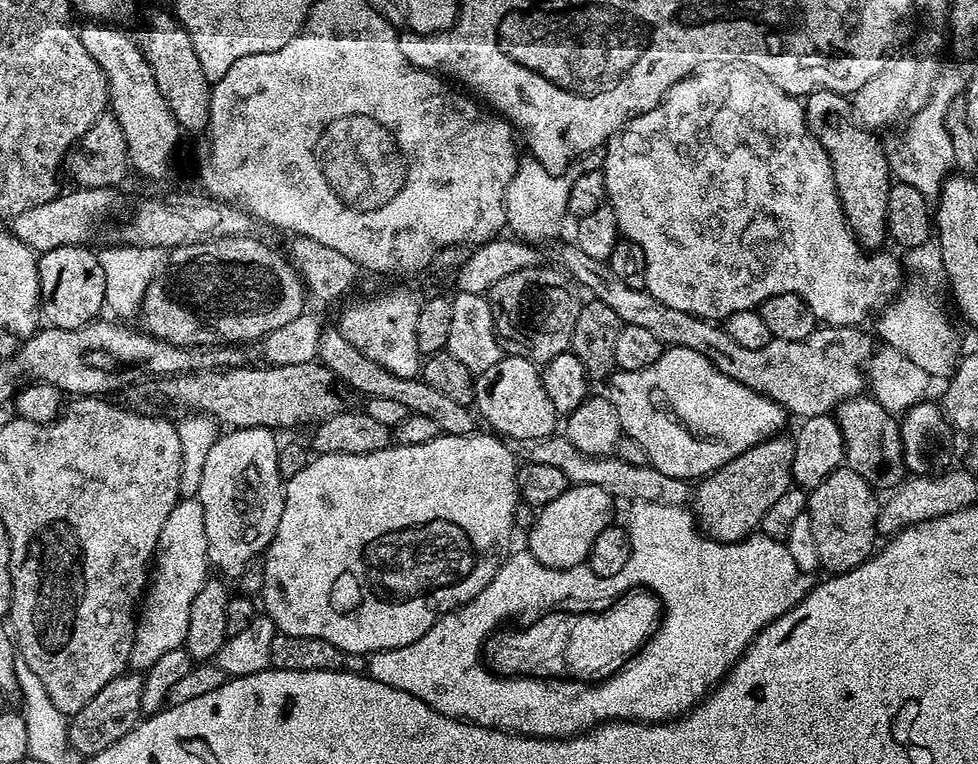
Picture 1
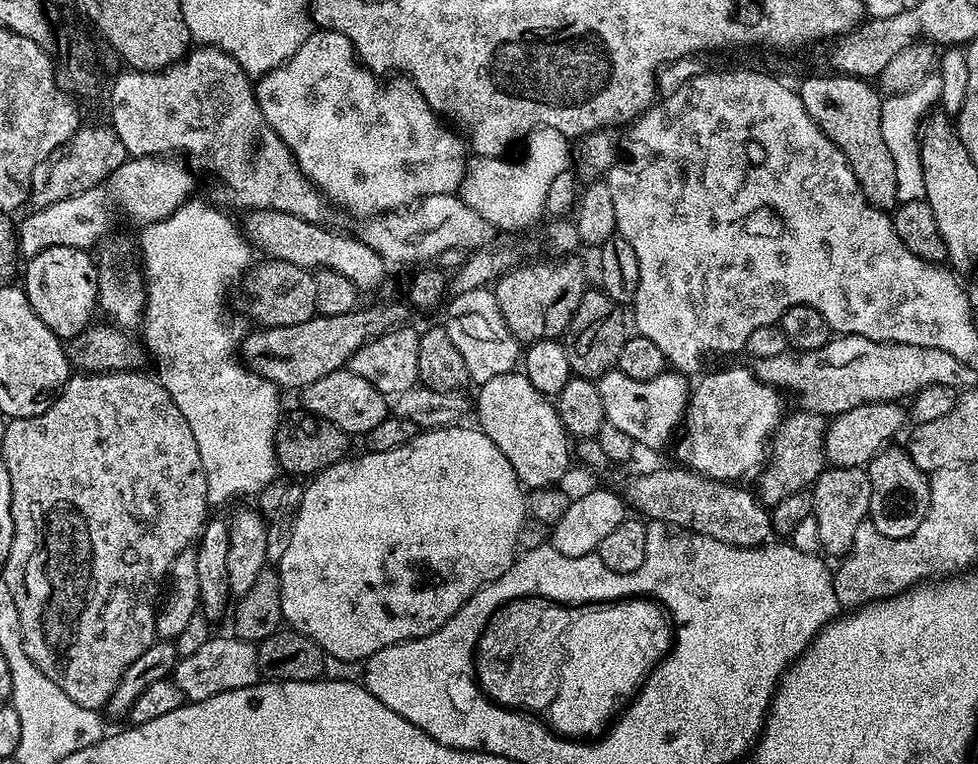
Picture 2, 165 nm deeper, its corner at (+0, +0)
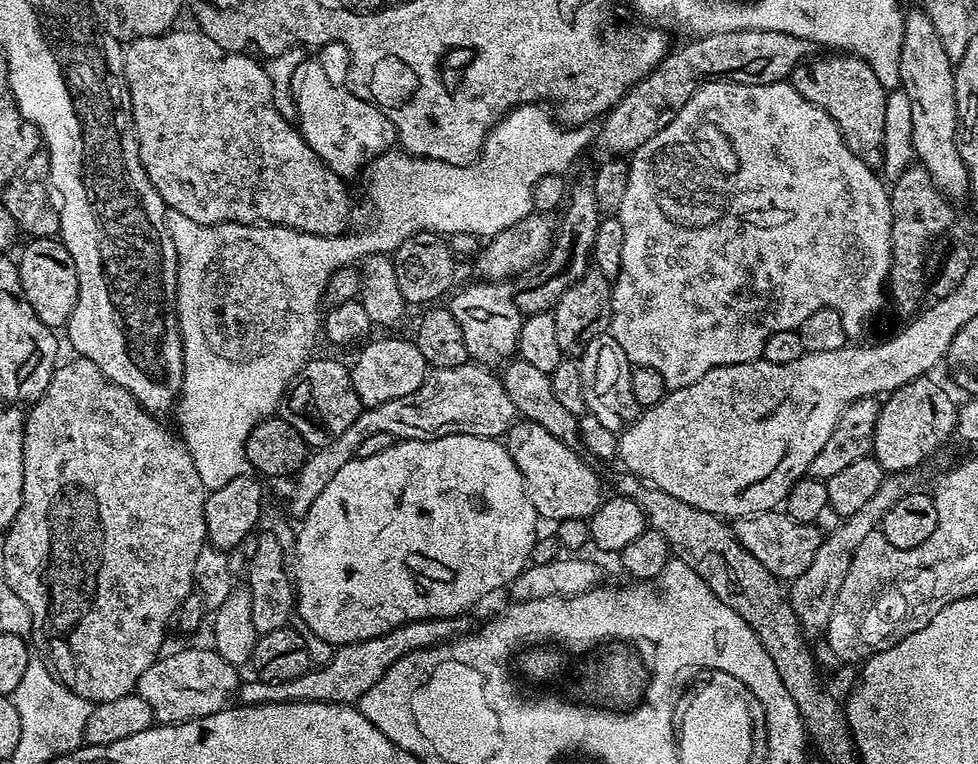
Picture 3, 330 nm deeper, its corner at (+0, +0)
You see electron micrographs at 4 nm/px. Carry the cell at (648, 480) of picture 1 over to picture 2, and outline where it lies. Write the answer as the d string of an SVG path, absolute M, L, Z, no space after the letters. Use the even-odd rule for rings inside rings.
M683 466L675 467L662 468L630 479L625 488L622 488L622 496L627 505L631 509L633 507L642 512L640 514L649 519L662 520L677 530L718 538L718 542L726 542L735 548L759 548L773 539L772 513L751 491L748 493L744 489L747 487L735 486L724 480L715 480Z

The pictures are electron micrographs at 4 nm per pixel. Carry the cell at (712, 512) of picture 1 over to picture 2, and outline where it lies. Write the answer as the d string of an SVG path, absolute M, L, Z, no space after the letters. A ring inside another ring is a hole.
M795 411L785 415L775 432L772 433L770 455L755 481L755 484L757 483L755 491L759 499L768 506L782 502L786 494L805 491L815 484L816 479L826 467L824 431L828 429L828 420L818 412Z

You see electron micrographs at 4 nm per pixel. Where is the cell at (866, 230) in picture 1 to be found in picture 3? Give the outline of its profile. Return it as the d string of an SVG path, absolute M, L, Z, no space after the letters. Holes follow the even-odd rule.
M824 54L821 60L809 58L793 70L790 83L806 102L818 106L838 126L846 146L866 166L879 169L883 158L883 131L889 93L878 82L874 70L864 60L851 54Z

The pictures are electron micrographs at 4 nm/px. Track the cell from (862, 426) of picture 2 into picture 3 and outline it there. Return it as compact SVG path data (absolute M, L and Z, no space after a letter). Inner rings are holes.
M926 375L911 380L906 386L887 393L886 399L881 403L878 422L874 426L871 455L876 457L876 461L883 466L885 473L914 470L939 444L953 439L956 430L957 401L952 401L951 394L938 381L932 379L931 375Z

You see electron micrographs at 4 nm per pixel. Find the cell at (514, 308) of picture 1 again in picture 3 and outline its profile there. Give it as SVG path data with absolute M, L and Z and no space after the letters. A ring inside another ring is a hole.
M591 183L572 184L558 220L556 240L552 243L552 251L543 265L521 277L514 288L516 305L524 316L533 316L539 312L552 312L560 295L574 282L583 278L592 264L594 237L598 235L598 226L602 213L594 198Z

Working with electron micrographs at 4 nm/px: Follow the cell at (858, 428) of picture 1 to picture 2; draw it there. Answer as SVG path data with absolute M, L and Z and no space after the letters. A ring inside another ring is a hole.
M889 446L880 452L866 466L870 478L870 506L868 511L872 525L886 538L910 538L918 526L922 526L922 518L926 518L926 510L930 510L930 480L926 473L908 457L903 447Z

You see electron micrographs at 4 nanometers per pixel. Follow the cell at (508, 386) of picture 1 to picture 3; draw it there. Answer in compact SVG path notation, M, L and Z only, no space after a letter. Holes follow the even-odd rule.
M520 418L506 433L506 447L522 474L526 494L541 521L588 520L600 509L600 480L573 445L558 442L558 438L542 430L542 426Z

